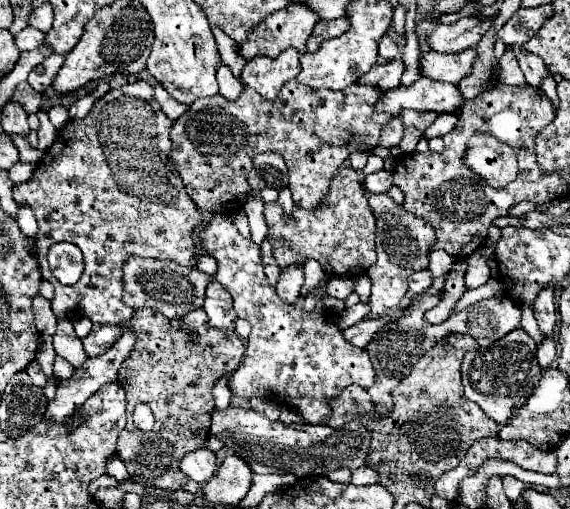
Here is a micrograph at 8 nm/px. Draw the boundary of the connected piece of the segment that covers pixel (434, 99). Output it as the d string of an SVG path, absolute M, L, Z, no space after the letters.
M419 78L411 86L397 86L385 92L385 98L377 102L377 110L399 114L403 108L413 110L431 110L437 114L459 112L465 104L461 90L455 84L445 84L433 78Z

